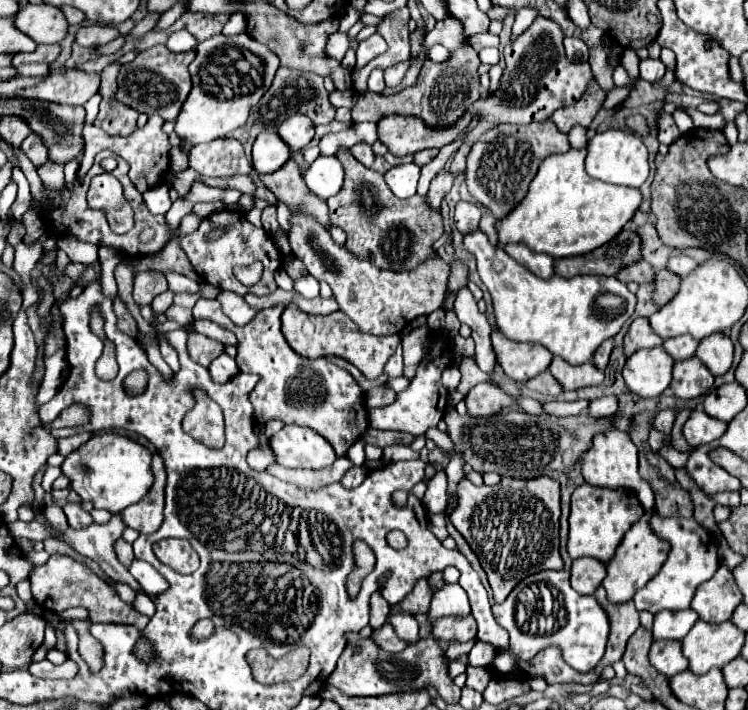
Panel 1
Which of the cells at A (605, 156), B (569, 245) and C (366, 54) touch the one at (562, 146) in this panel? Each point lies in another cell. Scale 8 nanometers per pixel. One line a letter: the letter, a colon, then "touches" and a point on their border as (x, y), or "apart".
A: apart
B: touches (532, 180)
C: apart

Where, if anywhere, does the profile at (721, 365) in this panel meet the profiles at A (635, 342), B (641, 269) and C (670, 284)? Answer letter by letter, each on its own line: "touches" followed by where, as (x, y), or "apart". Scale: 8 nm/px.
A: apart
B: apart
C: apart

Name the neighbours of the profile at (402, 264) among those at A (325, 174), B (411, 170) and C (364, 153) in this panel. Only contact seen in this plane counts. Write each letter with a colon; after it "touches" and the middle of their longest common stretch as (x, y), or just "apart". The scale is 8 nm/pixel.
A: touches (343, 177)
B: touches (393, 193)
C: touches (358, 160)

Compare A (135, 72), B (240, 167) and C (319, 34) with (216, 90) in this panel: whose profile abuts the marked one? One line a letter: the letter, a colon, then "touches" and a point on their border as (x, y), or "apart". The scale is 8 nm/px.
A: touches (191, 84)
B: touches (209, 141)
C: touches (264, 45)

